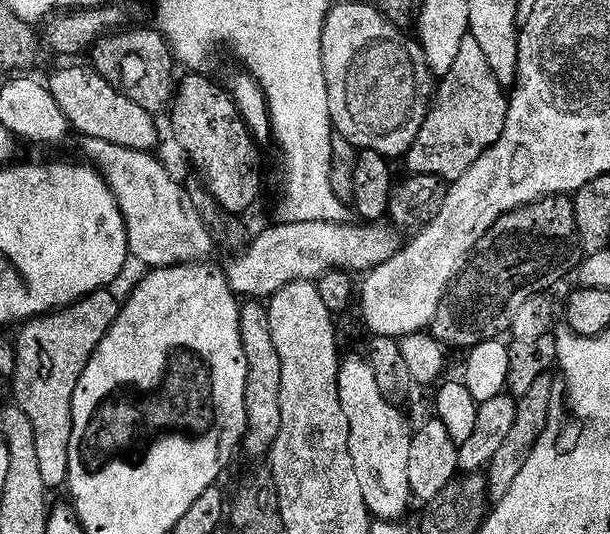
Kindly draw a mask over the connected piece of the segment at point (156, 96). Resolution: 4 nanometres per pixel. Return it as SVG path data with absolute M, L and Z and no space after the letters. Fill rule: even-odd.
M122 29L117 33L105 35L99 43L94 44L93 70L97 71L112 89L124 93L128 101L136 101L140 109L144 109L149 115L158 117L162 111L173 104L176 90L176 75L174 79L174 67L176 60L173 51L165 37L157 29L150 31L130 31Z

